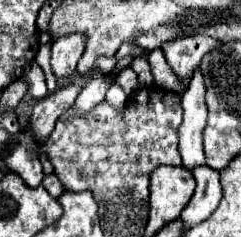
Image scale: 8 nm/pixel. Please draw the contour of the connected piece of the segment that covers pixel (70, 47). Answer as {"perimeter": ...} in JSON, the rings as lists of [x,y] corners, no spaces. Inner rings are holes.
{"perimeter":[[[71,33],[63,35],[61,39],[53,41],[51,49],[51,67],[59,79],[67,79],[73,75],[77,61],[81,59],[85,51],[85,35],[83,33]]]}

